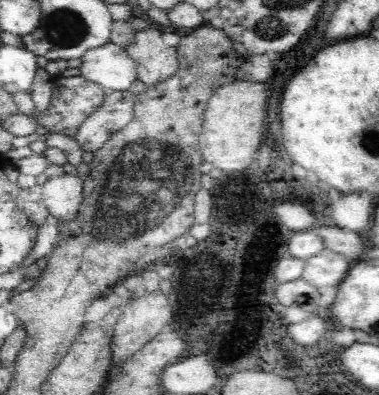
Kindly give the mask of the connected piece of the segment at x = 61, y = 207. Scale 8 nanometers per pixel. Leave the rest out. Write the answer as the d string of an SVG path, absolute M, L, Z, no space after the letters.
M64 173L42 183L42 197L51 215L59 221L74 219L83 201L83 178Z

